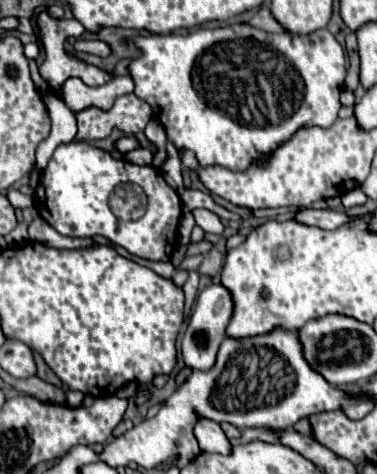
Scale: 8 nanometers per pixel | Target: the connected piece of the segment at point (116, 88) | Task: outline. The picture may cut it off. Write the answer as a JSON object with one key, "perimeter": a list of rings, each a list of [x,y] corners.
{"perimeter":[[[128,75],[116,77],[100,87],[88,87],[82,83],[82,79],[72,77],[64,83],[62,99],[74,113],[80,113],[88,107],[98,107],[102,111],[108,111],[116,97],[132,91],[134,91],[134,81]]]}

